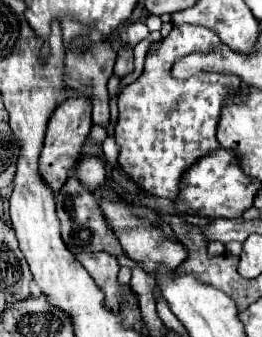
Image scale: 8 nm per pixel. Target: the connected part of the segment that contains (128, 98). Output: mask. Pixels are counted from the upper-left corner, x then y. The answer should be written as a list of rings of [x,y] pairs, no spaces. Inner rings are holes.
[[[201,24],[173,26],[159,50],[147,54],[143,74],[119,94],[119,122],[115,126],[115,140],[121,148],[119,166],[147,194],[175,200],[183,174],[197,160],[221,148],[215,138],[217,124],[225,104],[245,88],[241,78],[215,72],[197,72],[187,80],[171,76],[175,60],[193,52],[207,54],[221,44],[221,38]]]

